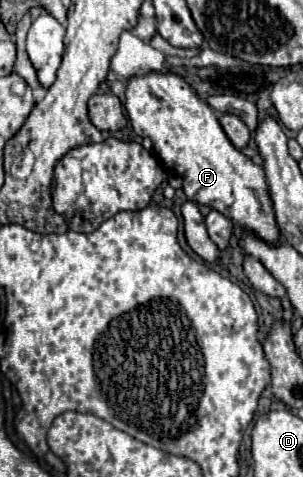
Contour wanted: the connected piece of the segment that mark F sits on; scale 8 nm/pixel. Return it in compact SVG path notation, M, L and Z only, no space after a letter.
M174 73L132 77L126 87L124 107L134 131L140 137L150 137L164 167L182 177L184 193L190 201L210 205L270 245L280 241L282 235L276 225L264 169L230 143L216 113L182 77Z

